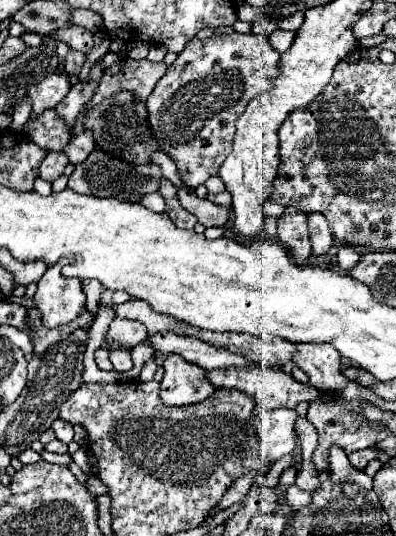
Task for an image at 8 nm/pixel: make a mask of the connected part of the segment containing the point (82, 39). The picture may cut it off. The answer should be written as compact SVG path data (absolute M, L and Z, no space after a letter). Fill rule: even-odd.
M73 24L73 27L65 27L61 29L61 41L69 43L71 49L77 49L81 53L89 53L93 49L93 39L91 33L79 25Z

